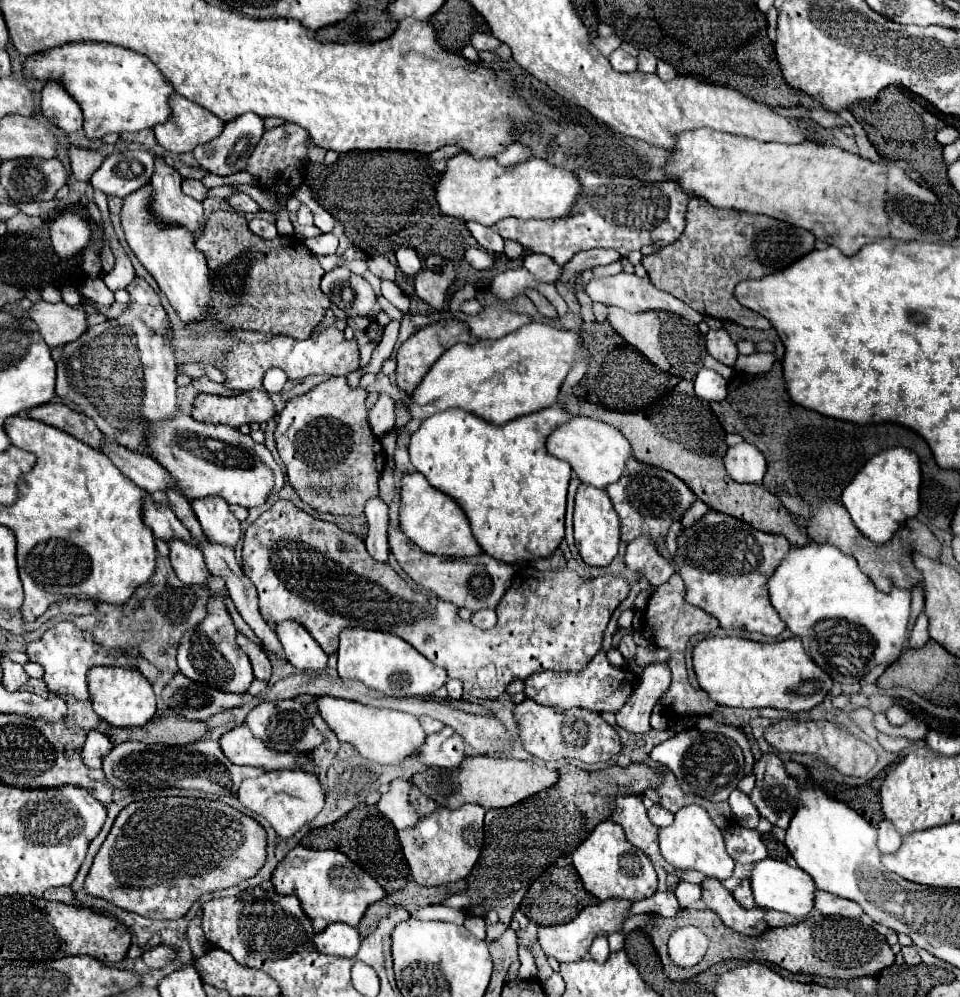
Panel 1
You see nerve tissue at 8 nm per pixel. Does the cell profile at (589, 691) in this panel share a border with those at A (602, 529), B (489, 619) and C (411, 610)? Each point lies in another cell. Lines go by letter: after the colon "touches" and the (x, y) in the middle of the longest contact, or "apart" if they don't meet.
A: apart
B: apart
C: touches (565, 671)

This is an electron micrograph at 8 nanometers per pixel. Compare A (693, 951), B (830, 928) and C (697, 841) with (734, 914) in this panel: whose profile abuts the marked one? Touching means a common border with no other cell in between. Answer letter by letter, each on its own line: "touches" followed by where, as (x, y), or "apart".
A: apart
B: touches (732, 928)
C: touches (714, 878)

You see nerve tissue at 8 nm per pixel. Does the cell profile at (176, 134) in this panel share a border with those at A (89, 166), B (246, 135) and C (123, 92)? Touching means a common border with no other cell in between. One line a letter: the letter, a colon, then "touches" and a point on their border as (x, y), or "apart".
A: apart
B: touches (210, 139)
C: touches (170, 113)

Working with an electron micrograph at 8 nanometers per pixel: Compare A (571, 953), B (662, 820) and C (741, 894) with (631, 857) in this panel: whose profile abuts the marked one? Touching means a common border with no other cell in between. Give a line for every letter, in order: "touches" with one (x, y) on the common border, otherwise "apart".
A: touches (617, 898)
B: apart
C: apart

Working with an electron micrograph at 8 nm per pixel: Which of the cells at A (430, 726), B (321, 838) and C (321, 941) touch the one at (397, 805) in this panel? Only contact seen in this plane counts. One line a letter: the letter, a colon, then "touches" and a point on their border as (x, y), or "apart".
A: apart
B: touches (386, 818)
C: apart

